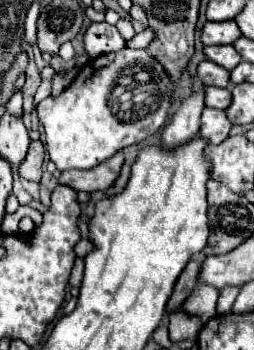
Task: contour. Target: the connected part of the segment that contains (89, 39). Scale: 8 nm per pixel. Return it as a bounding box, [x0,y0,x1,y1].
[85,22,125,58]

